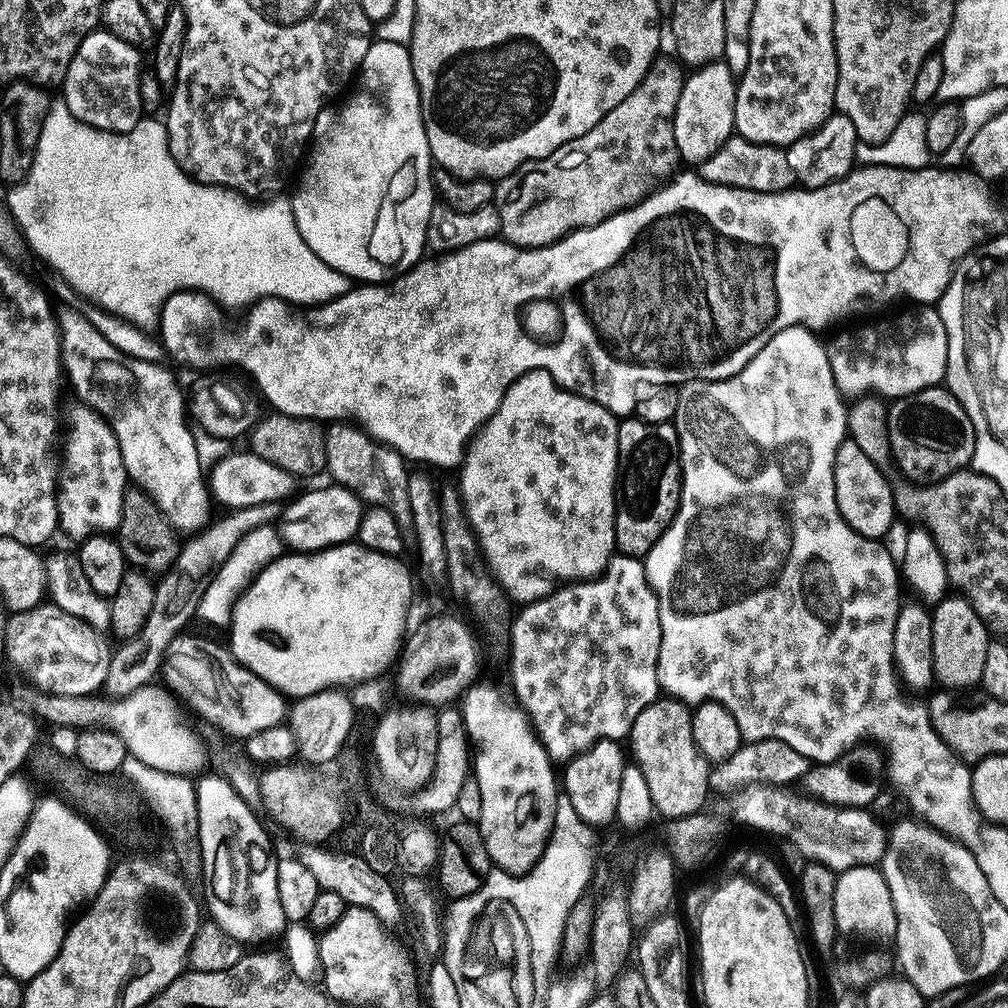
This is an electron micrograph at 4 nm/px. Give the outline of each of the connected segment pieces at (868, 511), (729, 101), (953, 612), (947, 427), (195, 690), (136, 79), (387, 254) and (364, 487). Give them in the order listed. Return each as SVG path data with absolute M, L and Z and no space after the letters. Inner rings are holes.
M845 438L834 454L834 494L842 518L868 540L880 540L897 519L893 485L888 485L881 465L871 460L851 438Z
M723 59L713 61L712 64L701 64L695 70L689 71L684 76L684 85L678 98L676 113L672 119L674 126L674 142L676 143L676 154L685 165L698 166L710 154L714 154L725 144L736 131L736 119L734 118L734 106L736 105L736 85L738 83L737 73L730 70L730 66Z
M959 594L945 596L939 604L931 609L931 613L932 641L934 642L932 675L935 683L948 690L975 689L982 678L986 650L990 643L988 625L976 613L972 603Z
M915 392L909 396L902 396L893 399L887 405L888 410L888 447L891 455L896 455L896 464L909 476L909 481L920 486L936 484L940 480L946 479L950 474L967 469L972 462L974 454L974 426L970 418L966 418L966 410L960 410L960 414L952 414L944 408L934 406L932 402L922 402L920 392Z
M175 636L168 647L166 667L162 672L163 683L177 697L180 696L208 723L213 724L217 733L225 737L247 738L270 726L285 723L290 711L289 701L284 693L270 686L249 668L243 668L232 659L229 649L204 636ZM208 688L208 698L206 690ZM180 695L180 696L179 696Z
M107 30L91 32L78 46L64 75L62 98L82 122L103 132L129 132L142 119L139 100L141 49Z
M373 39L366 50L366 58L362 58L355 84L356 93L341 108L326 106L312 124L312 139L306 152L306 163L303 165L303 168L305 167L304 173L300 176L300 185L297 186L296 193L291 193L290 199L294 222L298 226L298 234L302 234L306 246L310 246L310 250L314 250L314 254L318 254L318 258L322 258L322 262L326 262L326 266L338 270L352 282L382 284L395 280L403 272L410 271L425 255L430 214L438 200L438 193L434 187L434 161L426 138L426 126L422 122L422 106L414 78L414 66L409 45ZM395 224L396 232L380 232L380 228L392 228Z
M332 422L323 433L324 462L326 472L337 481L339 487L356 493L365 505L385 508L394 514L402 526L410 520L410 498L408 497L409 465L400 453L387 444L372 439L363 428L352 422Z

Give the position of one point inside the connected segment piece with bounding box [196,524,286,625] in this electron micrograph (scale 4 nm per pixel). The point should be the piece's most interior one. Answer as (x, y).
(262, 546)

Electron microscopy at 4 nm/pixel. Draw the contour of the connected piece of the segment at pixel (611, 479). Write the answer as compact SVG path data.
M534 370L522 374L506 390L498 410L486 423L477 430L476 435L468 441L464 453L464 463L459 465L460 484L458 491L464 502L464 513L476 532L476 541L484 553L488 563L488 571L492 573L497 585L504 588L520 600L521 605L541 600L556 591L565 582L590 580L603 572L605 565L616 552L616 426L618 420L611 412L607 412L592 396L581 396L579 392L571 392L557 384L556 379L546 370Z

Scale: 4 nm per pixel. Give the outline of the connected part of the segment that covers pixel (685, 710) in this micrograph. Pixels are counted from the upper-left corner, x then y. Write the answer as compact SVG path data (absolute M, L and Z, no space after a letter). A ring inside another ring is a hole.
M658 698L638 718L634 718L630 741L634 763L642 770L646 786L650 789L653 809L668 816L669 821L694 816L708 794L710 762L700 753L694 742L692 708L683 700Z

